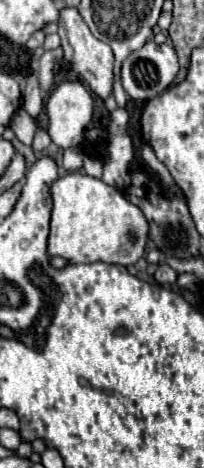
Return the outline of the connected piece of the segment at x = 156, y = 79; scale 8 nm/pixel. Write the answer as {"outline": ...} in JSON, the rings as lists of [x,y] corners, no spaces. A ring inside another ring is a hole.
{"outline":[[[146,42],[122,62],[122,86],[134,100],[148,100],[164,90],[178,74],[178,56],[174,46]]]}

